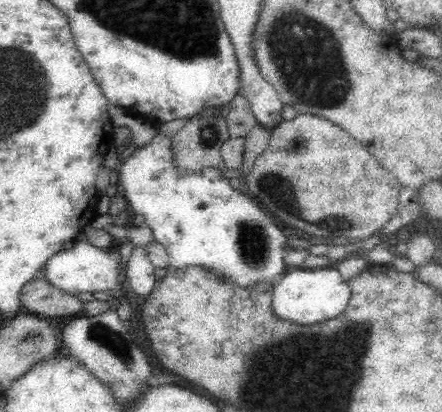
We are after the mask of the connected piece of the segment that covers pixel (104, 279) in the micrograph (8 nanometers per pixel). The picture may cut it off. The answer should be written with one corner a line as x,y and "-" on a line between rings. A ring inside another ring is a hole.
74,240
70,249
57,252
52,258
49,258
40,276
43,275
52,286
72,296
77,296
81,292
89,292
93,295
96,292
107,291
110,296
118,298
118,296
124,296
126,292
134,294
126,278
123,281
120,280
121,271
126,272
127,268
127,265
121,267
121,263
120,251
117,247
101,249
92,246
86,240

